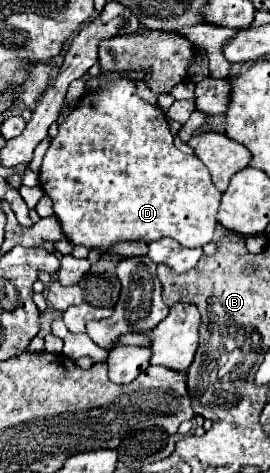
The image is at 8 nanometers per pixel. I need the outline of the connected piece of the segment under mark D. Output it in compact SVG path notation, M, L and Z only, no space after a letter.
M118 77L114 81L104 83L98 91L86 93L78 101L74 111L68 113L64 123L60 123L60 127L58 127L58 135L50 141L50 147L44 155L42 169L40 169L40 187L54 201L54 213L60 219L62 231L68 237L68 241L72 241L74 245L86 245L88 249L98 249L98 251L104 251L112 243L118 243L118 241L144 239L144 241L150 243L150 241L156 241L156 239L162 239L162 237L172 237L184 247L204 247L214 237L214 229L216 229L216 223L218 223L216 215L218 215L218 207L220 207L220 201L222 201L222 193L212 185L212 179L208 177L208 167L198 157L184 155L182 151L176 149L174 135L170 133L170 123L168 123L166 113L160 109L160 105L156 105L156 103L152 105L152 103L144 101L138 95L136 81L130 79L130 77Z

